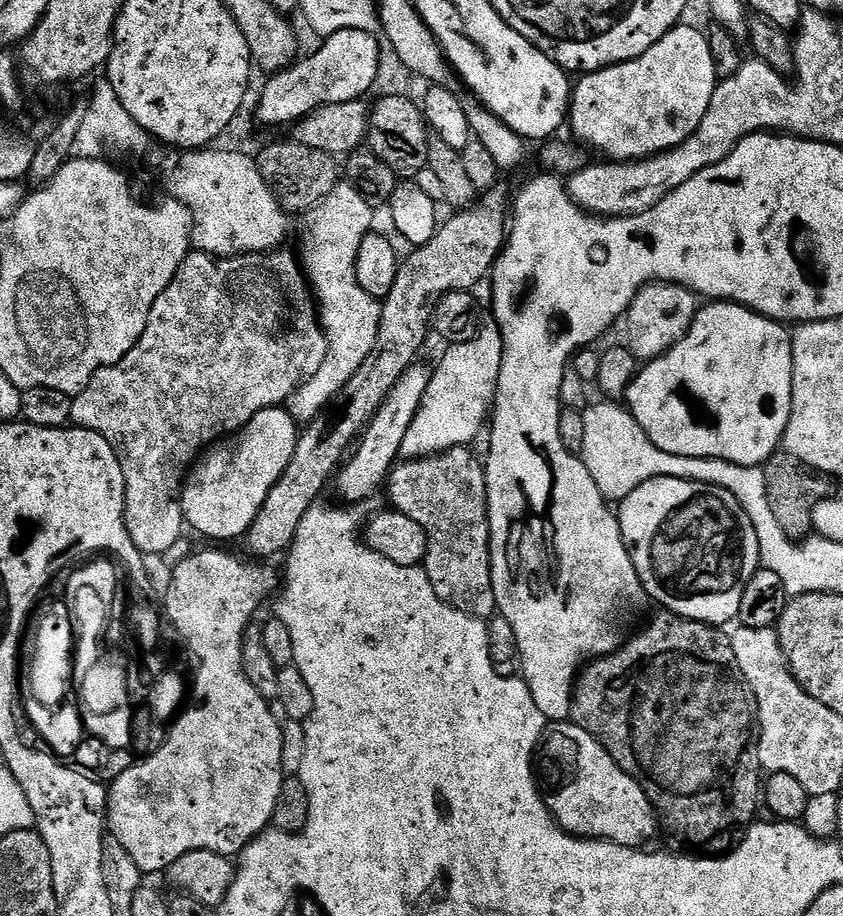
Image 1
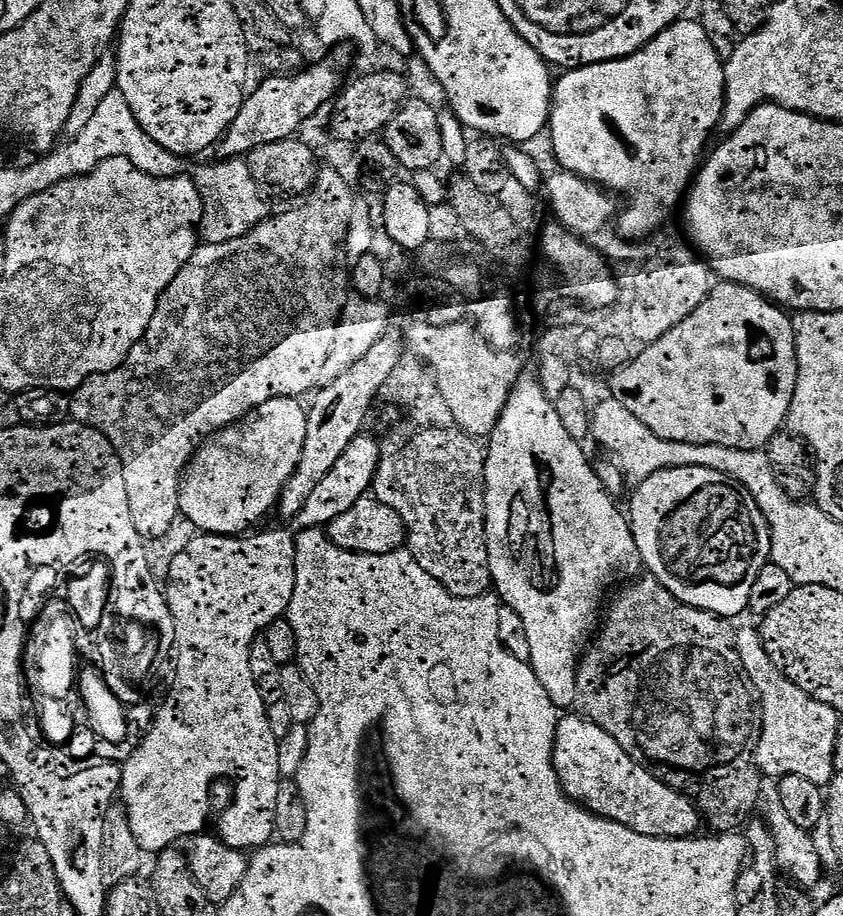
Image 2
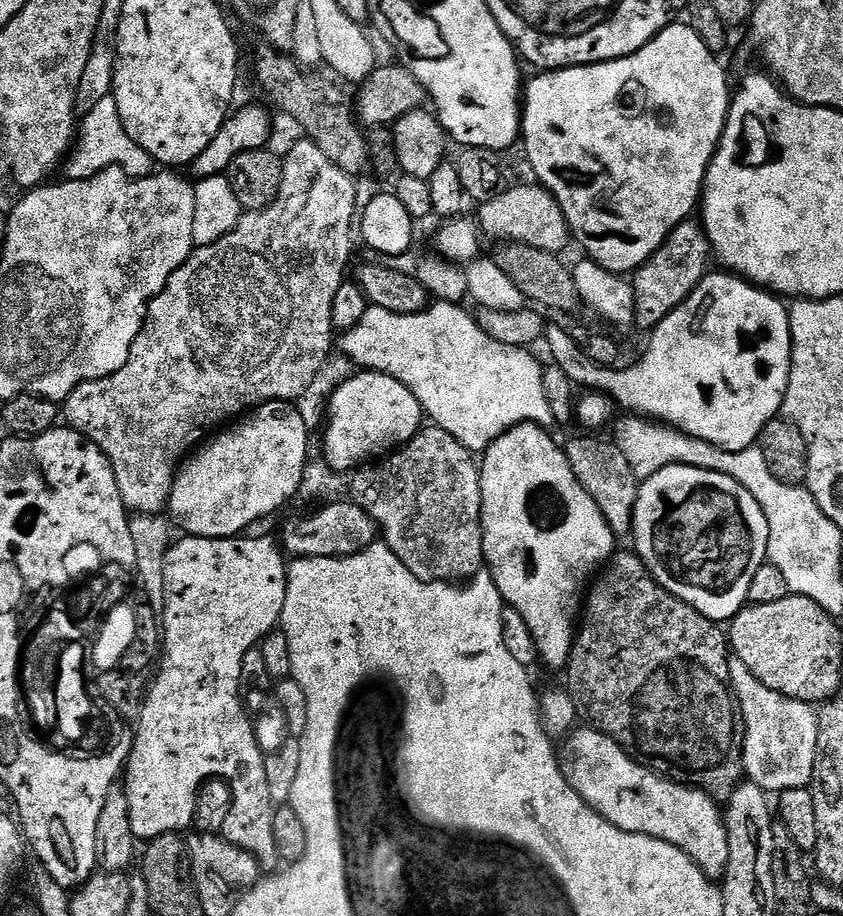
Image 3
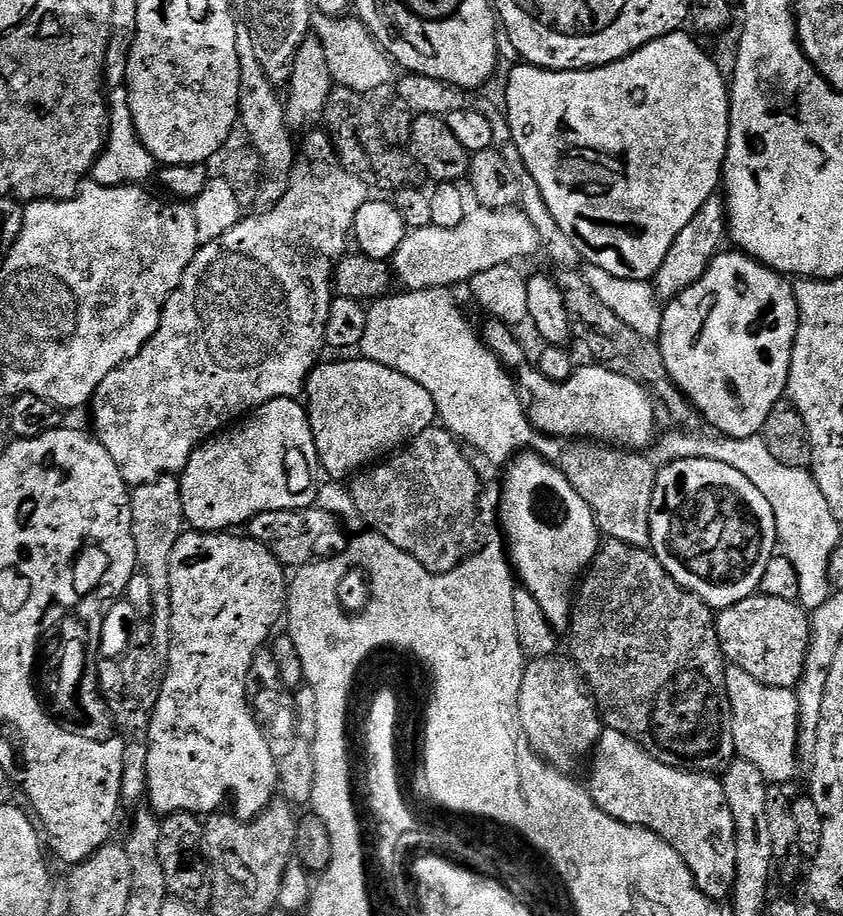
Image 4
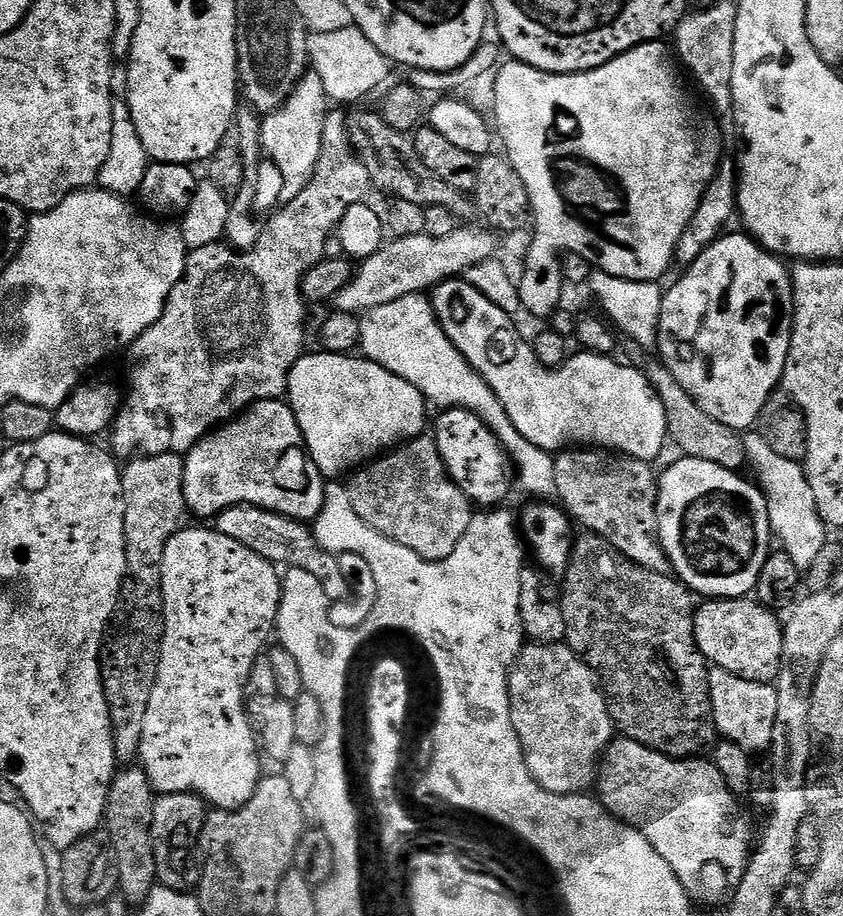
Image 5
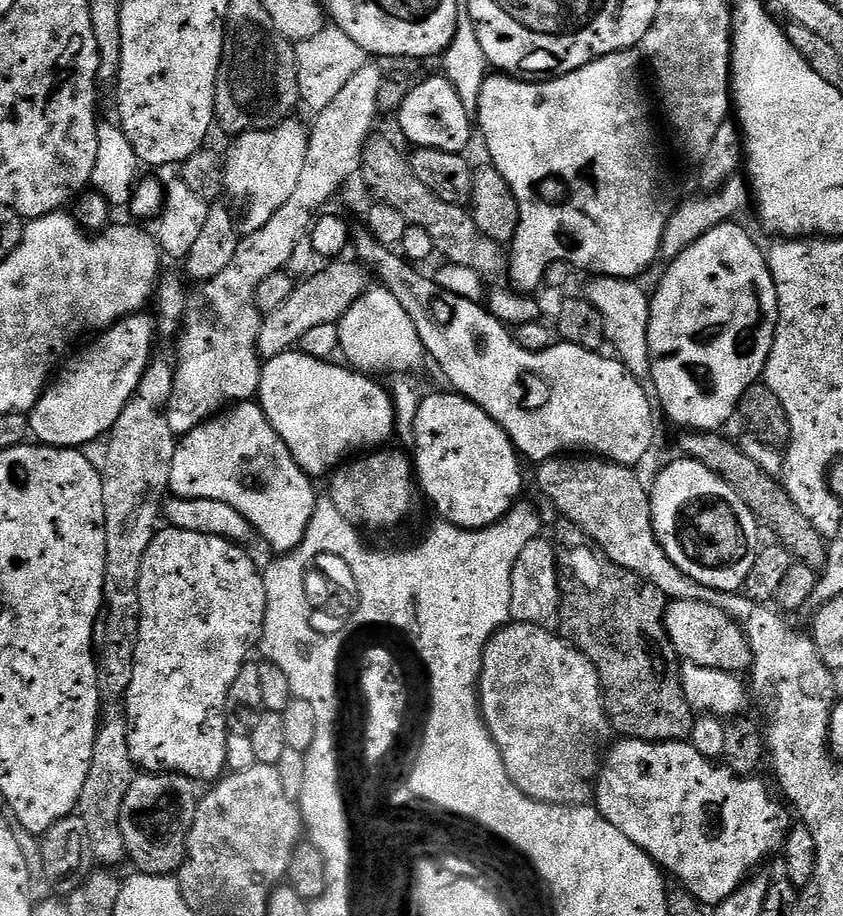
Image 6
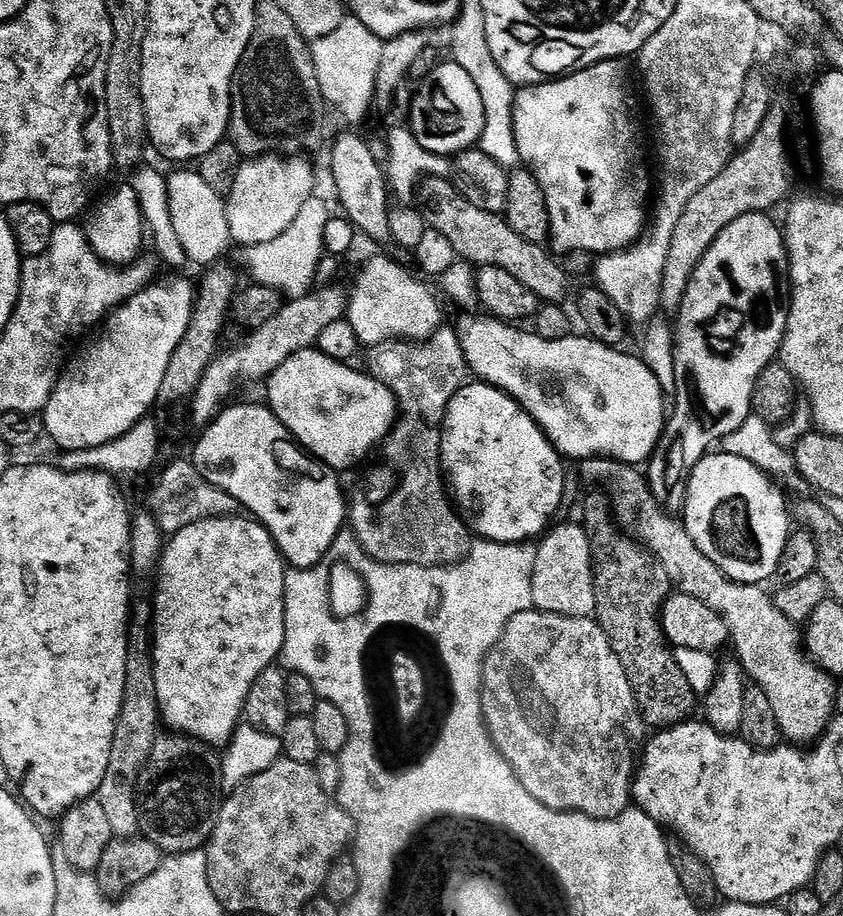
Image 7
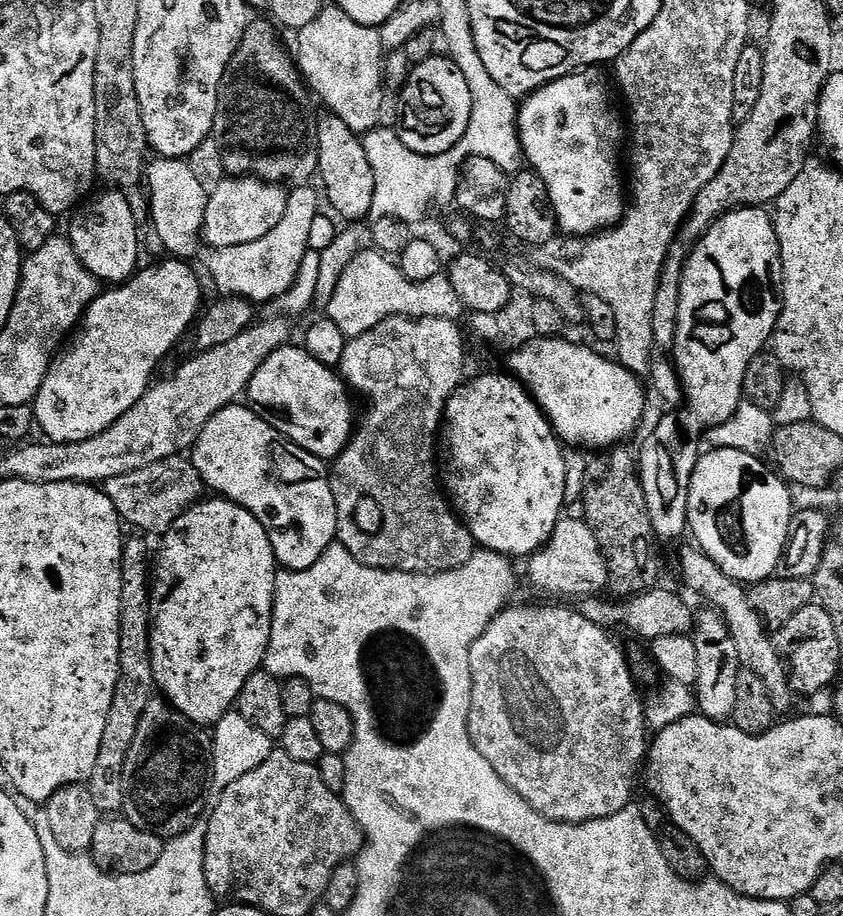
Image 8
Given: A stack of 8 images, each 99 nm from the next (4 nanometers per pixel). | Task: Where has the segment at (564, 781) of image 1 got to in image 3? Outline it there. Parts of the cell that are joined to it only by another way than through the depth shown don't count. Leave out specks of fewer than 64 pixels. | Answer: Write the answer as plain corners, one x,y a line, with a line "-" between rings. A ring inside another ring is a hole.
577,727
565,739
569,740
564,749
561,747
558,752
560,771
572,789
614,826
670,842
670,846
680,848
688,855
709,880
719,881
730,858
721,805
719,808
716,805
719,803
701,788
677,784
643,763
635,764
618,740
599,727
587,727

